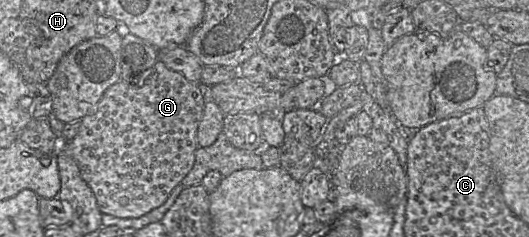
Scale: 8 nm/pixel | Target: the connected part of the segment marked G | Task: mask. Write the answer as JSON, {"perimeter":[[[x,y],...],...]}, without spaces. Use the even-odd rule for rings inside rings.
{"perimeter":[[[158,59],[141,87],[119,80],[102,95],[93,114],[80,120],[78,134],[67,148],[81,177],[92,190],[102,214],[119,218],[139,218],[161,206],[172,190],[192,169],[196,134],[205,105],[202,85],[187,80],[181,73],[168,69]]]}

